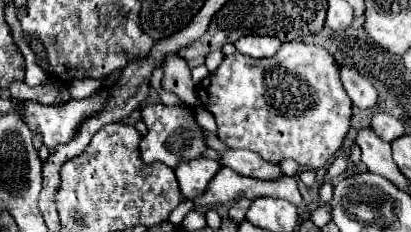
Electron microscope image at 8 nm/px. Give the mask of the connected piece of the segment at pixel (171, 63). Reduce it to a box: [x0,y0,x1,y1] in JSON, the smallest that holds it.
[162,54,198,106]

